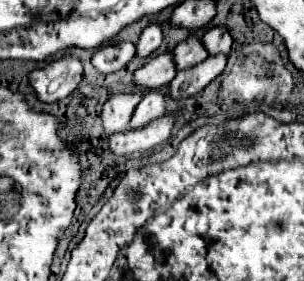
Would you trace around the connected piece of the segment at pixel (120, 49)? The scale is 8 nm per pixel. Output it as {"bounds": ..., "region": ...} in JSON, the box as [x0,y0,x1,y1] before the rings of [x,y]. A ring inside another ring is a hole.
{"bounds":[93,42,135,74],"region":[[[111,42],[111,44],[107,44],[95,52],[93,66],[103,74],[111,74],[111,72],[125,68],[133,56],[135,56],[135,44]]]}

